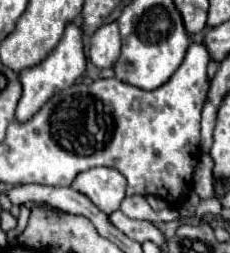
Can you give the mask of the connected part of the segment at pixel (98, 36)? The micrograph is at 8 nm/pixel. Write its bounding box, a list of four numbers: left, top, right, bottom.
[89,22,121,68]

